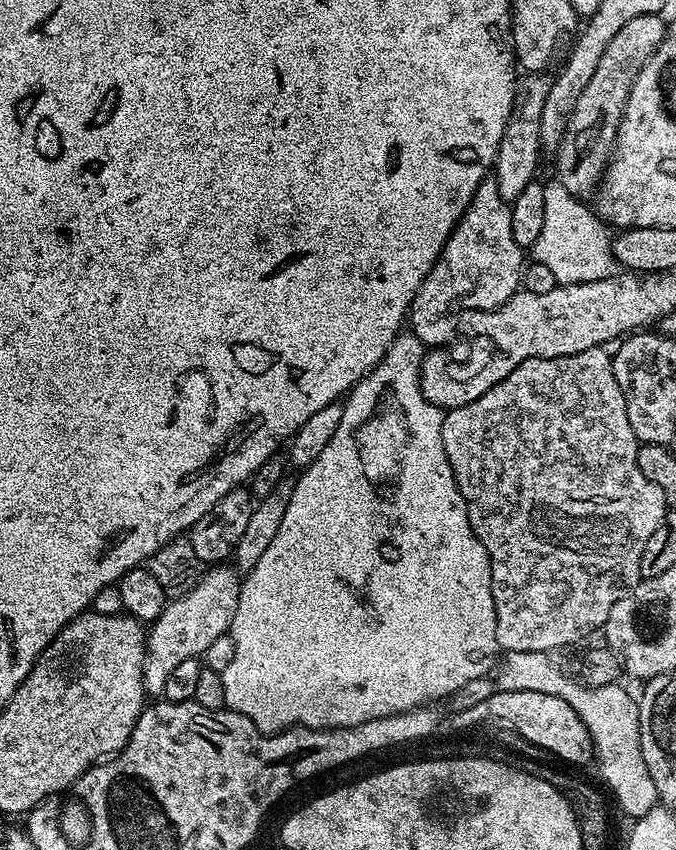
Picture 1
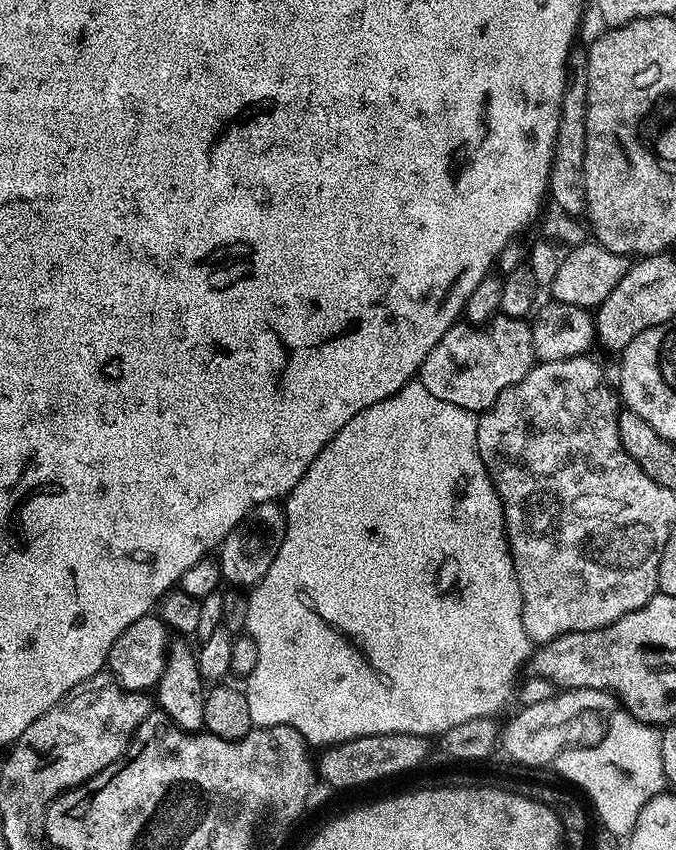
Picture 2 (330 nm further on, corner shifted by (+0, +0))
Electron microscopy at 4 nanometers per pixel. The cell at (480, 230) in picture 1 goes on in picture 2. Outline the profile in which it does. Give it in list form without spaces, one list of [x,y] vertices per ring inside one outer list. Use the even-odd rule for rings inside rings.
[[[497,314],[483,326],[469,326],[464,322],[453,324],[426,354],[418,379],[430,394],[462,406],[473,414],[485,412],[510,386],[522,382],[537,363],[532,337],[532,325],[527,319]]]

